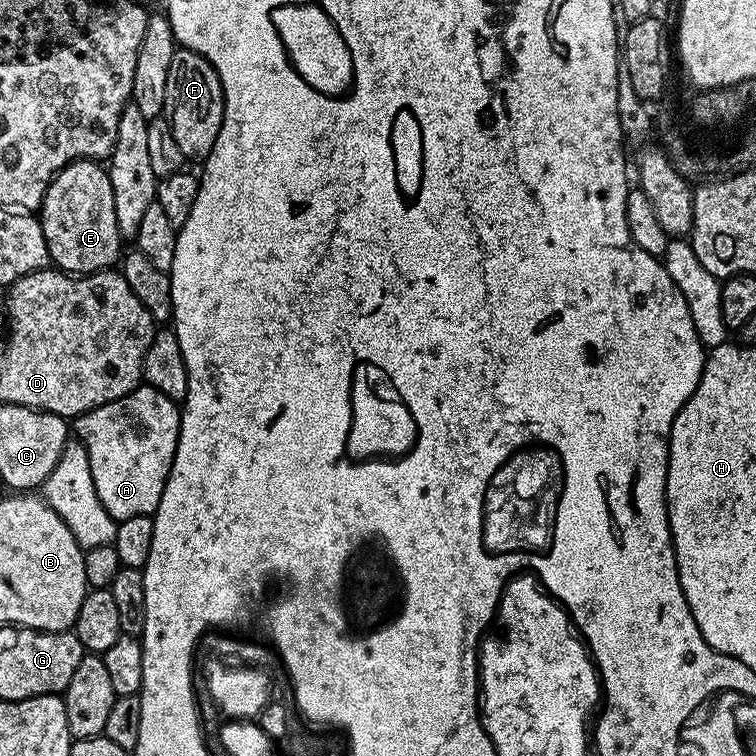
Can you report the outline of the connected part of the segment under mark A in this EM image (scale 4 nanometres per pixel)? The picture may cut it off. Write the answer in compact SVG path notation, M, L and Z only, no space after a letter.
M141 386L114 402L106 402L106 406L90 410L75 421L75 431L77 428L81 432L79 435L90 458L90 474L94 474L94 490L98 490L98 502L106 506L106 514L110 514L117 522L126 518L152 516L158 510L158 502L162 502L162 490L166 490L178 446L180 413L177 401L166 398L166 394L158 390Z

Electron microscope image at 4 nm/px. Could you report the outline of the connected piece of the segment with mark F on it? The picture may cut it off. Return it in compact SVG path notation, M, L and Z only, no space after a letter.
M180 48L174 58L170 58L170 74L166 78L166 109L170 110L174 142L178 142L184 157L189 161L203 162L210 150L214 150L214 142L222 126L224 91L214 66L197 52Z

